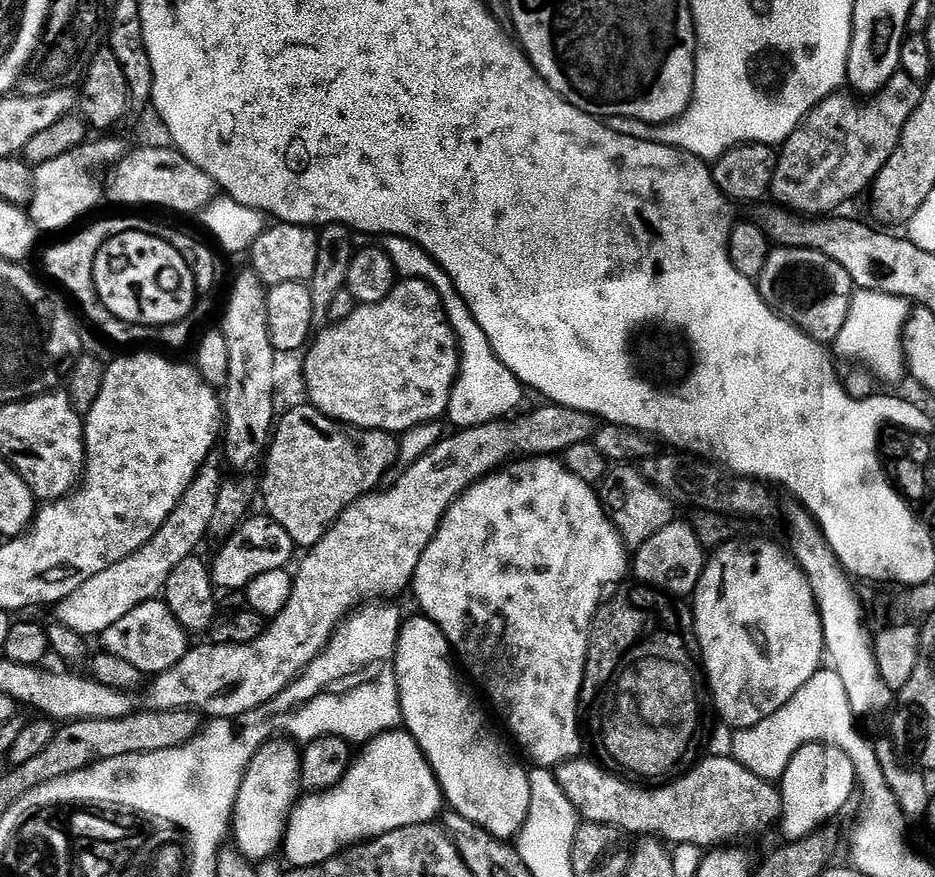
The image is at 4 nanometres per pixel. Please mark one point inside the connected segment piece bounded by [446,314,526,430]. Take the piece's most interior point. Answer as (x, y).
(486, 391)

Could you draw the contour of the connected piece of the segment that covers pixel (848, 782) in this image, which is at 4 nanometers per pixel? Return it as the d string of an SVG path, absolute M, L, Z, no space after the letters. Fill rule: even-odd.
M810 743L800 747L786 773L778 782L783 810L778 821L787 841L801 840L814 834L820 824L836 816L857 795L858 781L855 772L856 761L835 744Z

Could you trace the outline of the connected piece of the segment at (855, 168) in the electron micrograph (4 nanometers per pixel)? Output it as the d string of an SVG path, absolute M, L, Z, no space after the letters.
M903 70L883 89L882 94L875 97L874 102L859 104L851 95L833 94L821 104L817 104L807 116L803 124L788 140L785 140L778 152L776 173L772 183L771 195L776 196L777 205L791 210L796 214L832 214L835 208L843 206L847 200L855 198L859 192L867 193L870 185L880 175L886 162L892 156L900 133L904 130L907 114L913 109L915 83Z

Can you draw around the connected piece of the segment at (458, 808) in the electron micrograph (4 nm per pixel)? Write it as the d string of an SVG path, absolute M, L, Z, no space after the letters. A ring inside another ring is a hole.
M416 614L404 621L394 653L396 684L400 688L402 724L428 759L428 765L432 767L432 772L443 789L451 811L462 814L462 818L484 828L497 840L508 842L519 837L530 819L533 777L530 772L528 776L527 770L516 761L515 754L492 729L487 714L464 689L464 684L460 681L460 672L456 669L452 656L454 657L454 649L448 643L446 634L428 615Z

